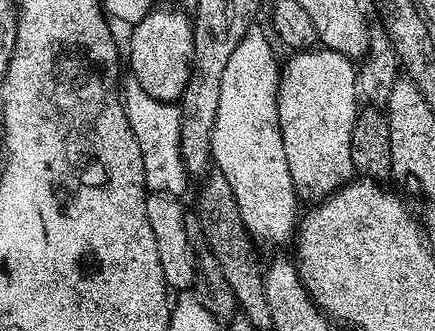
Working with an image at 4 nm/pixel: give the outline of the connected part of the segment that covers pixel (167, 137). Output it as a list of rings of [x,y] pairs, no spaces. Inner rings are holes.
[[[132,80],[123,86],[125,115],[131,124],[131,132],[139,140],[139,152],[143,152],[143,172],[145,185],[154,194],[181,196],[185,184],[190,181],[180,154],[180,128],[175,124],[175,106],[171,102],[155,100]]]

